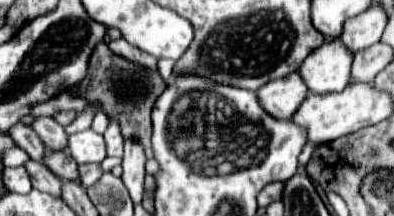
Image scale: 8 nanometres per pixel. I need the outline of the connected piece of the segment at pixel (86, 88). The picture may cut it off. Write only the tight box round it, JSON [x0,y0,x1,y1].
[72,41,166,157]

